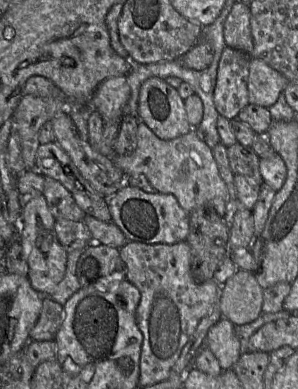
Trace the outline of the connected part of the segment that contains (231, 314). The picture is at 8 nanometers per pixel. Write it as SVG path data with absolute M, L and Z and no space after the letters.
M238 269L221 286L220 311L223 318L228 319L234 325L243 325L259 318L262 314L264 288L258 283L254 271Z

